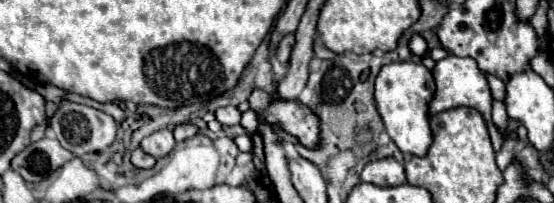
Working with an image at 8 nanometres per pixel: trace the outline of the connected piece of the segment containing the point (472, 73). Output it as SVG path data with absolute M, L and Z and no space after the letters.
M450 54L448 58L436 62L436 68L432 70L432 76L434 76L434 82L436 82L436 94L430 102L430 114L438 114L442 110L450 110L450 108L456 108L456 106L472 106L476 108L484 120L490 124L490 138L492 138L492 144L494 144L494 150L498 152L500 146L504 144L504 136L496 130L496 126L492 126L492 120L490 120L490 112L492 112L492 94L490 94L490 86L488 86L488 80L484 76L484 72L478 68L476 60L474 58L460 58L460 56L454 56Z

